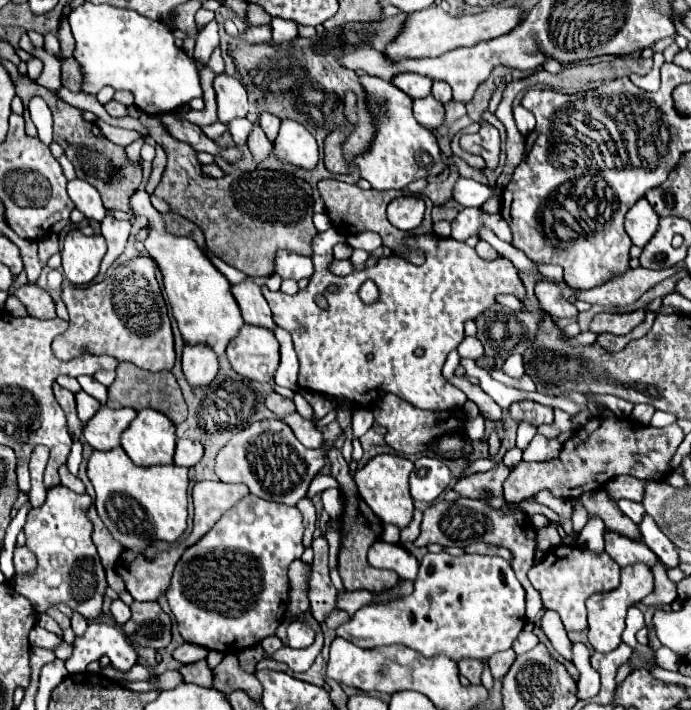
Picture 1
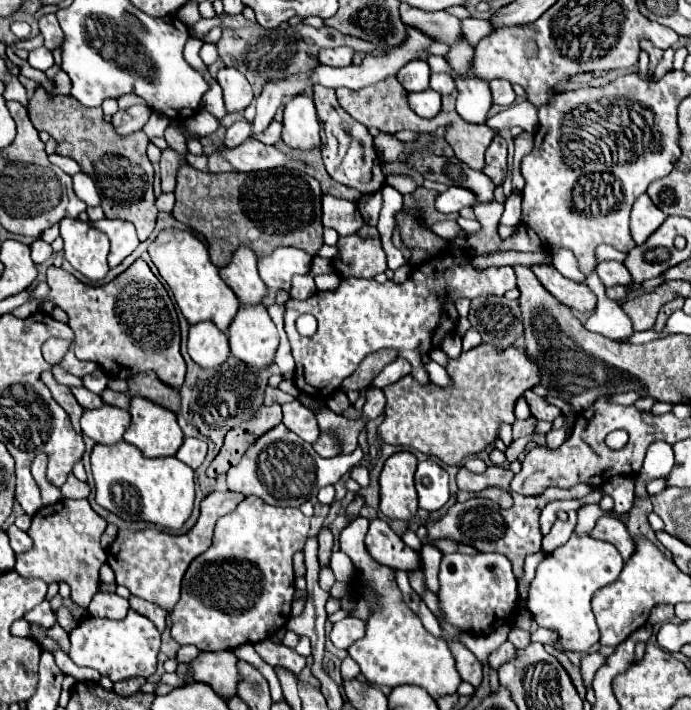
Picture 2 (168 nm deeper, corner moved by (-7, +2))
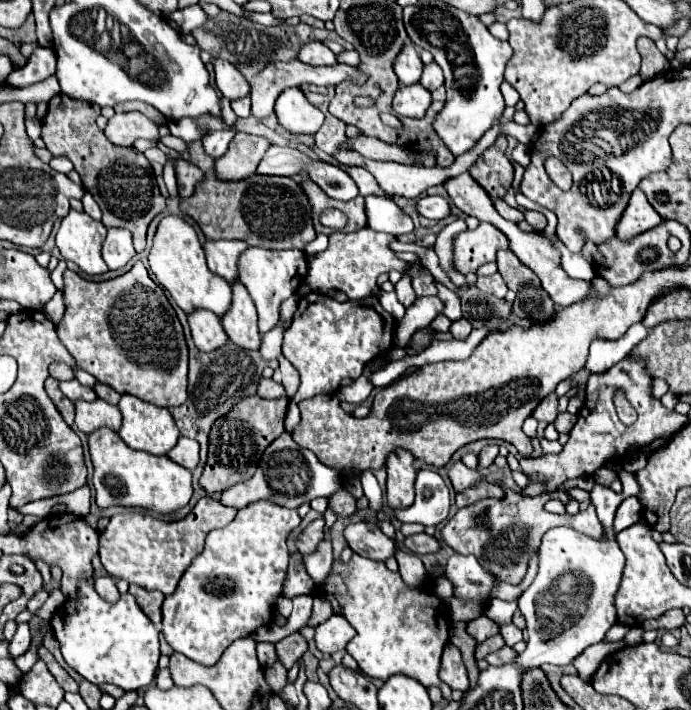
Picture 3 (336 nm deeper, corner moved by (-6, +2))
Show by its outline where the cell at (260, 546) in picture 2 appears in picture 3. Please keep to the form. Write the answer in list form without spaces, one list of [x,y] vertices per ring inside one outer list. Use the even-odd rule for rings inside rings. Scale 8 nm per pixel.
[[[262,499],[240,509],[230,525],[210,531],[204,551],[186,569],[174,595],[168,595],[162,603],[162,635],[168,645],[200,665],[212,665],[218,663],[222,653],[236,639],[252,635],[260,625],[268,625],[272,621],[274,603],[280,597],[290,559],[286,539],[298,525],[300,515],[296,513],[296,509],[286,509],[276,505],[274,501]]]

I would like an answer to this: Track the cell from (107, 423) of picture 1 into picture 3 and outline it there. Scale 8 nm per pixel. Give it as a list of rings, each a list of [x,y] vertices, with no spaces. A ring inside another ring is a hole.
[[[96,399],[92,403],[74,401],[74,409],[76,409],[76,427],[84,433],[92,433],[100,427],[110,427],[112,431],[118,431],[122,425],[120,409],[102,399]]]

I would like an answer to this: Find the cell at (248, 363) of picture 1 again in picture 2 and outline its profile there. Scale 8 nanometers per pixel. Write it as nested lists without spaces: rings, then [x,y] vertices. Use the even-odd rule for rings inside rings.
[[[241,305],[239,315],[233,319],[231,327],[229,327],[229,345],[231,345],[231,353],[251,365],[251,367],[269,367],[275,359],[275,351],[279,347],[279,335],[277,335],[277,327],[271,321],[267,309],[263,305]]]

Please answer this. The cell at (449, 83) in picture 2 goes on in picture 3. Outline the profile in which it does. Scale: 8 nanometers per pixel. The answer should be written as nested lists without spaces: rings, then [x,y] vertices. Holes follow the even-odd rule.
[[[430,63],[430,65],[424,65],[424,73],[420,77],[420,85],[424,85],[428,91],[434,91],[438,87],[444,85],[444,77],[442,77],[442,69],[438,67],[438,63]]]

